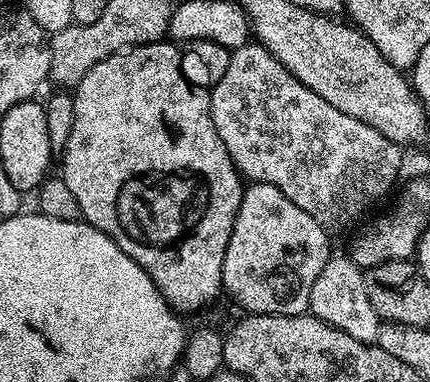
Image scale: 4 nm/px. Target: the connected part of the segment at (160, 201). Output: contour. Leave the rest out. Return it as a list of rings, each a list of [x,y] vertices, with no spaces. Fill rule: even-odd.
[[[171,42],[141,44],[125,52],[116,52],[87,71],[85,78],[81,78],[81,82],[73,89],[73,130],[61,153],[61,178],[65,186],[69,186],[69,191],[77,197],[82,219],[113,238],[113,242],[117,242],[117,246],[125,250],[125,254],[129,254],[129,258],[133,258],[133,262],[137,262],[137,266],[141,266],[141,270],[145,270],[149,278],[153,278],[167,305],[174,308],[176,313],[184,314],[183,312],[191,312],[194,308],[203,308],[206,304],[213,303],[215,295],[223,292],[225,250],[229,246],[229,234],[233,234],[233,222],[241,206],[245,184],[239,169],[231,161],[229,150],[225,150],[225,142],[221,142],[221,134],[217,134],[217,126],[213,126],[210,91],[201,86],[193,86],[187,81],[185,74],[181,74],[179,53],[180,49]]]

